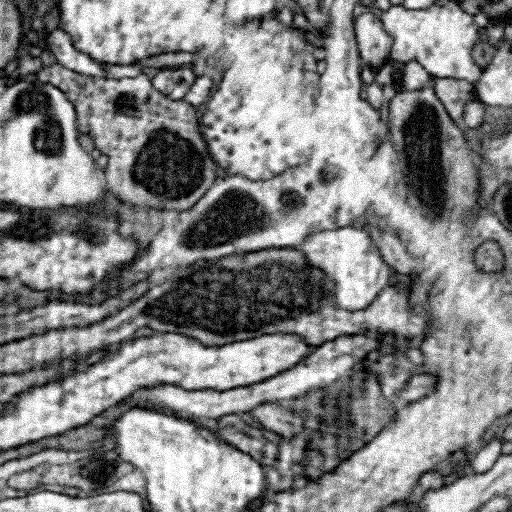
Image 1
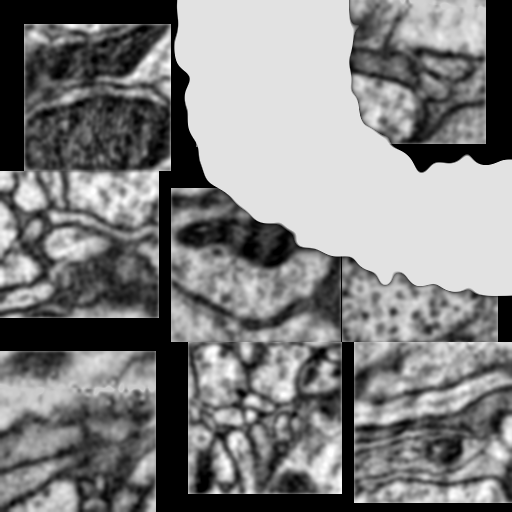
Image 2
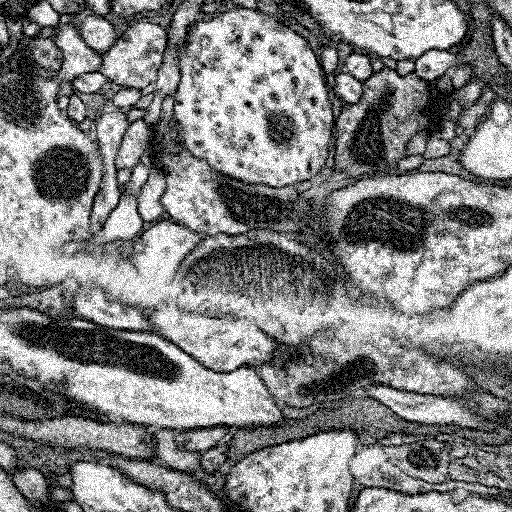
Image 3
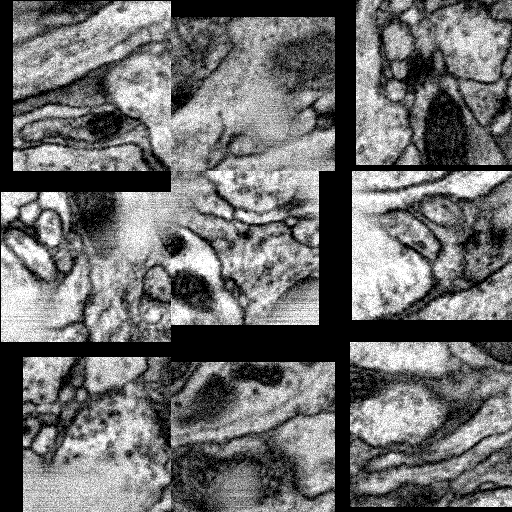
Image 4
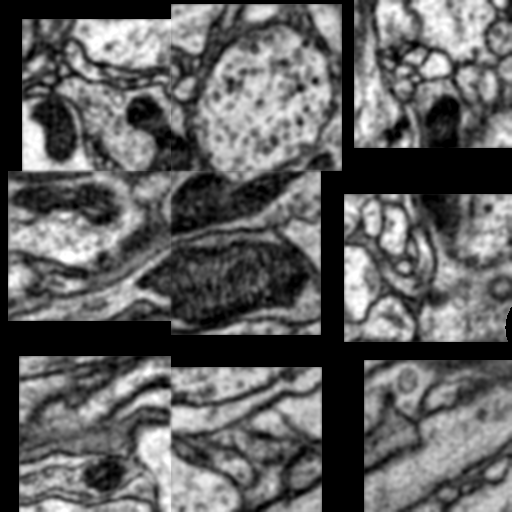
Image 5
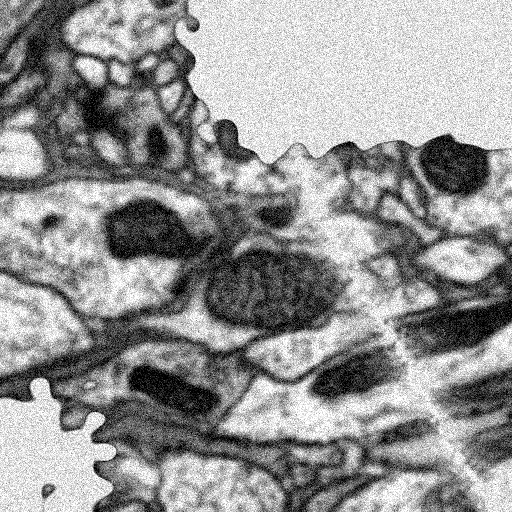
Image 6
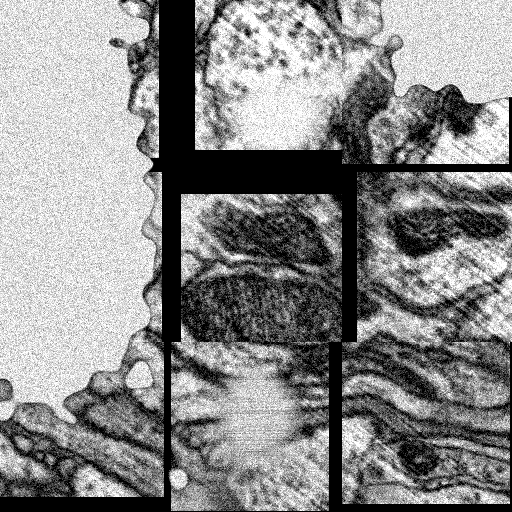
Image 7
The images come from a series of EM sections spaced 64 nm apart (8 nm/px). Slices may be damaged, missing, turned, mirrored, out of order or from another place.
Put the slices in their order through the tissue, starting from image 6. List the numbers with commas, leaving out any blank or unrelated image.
6, 3, 2, 7, 5, 1, 4

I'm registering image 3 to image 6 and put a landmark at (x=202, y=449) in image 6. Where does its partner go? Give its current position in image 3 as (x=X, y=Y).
(x=305, y=438)

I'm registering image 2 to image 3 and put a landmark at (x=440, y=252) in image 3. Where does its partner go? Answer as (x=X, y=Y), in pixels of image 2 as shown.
(x=239, y=266)

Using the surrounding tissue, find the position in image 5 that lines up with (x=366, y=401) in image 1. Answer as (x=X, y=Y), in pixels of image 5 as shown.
(x=379, y=412)

